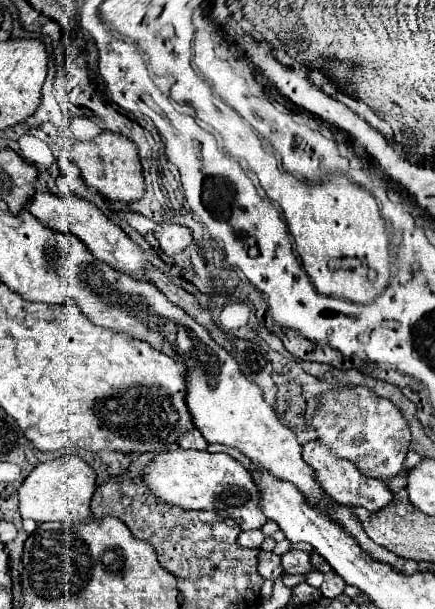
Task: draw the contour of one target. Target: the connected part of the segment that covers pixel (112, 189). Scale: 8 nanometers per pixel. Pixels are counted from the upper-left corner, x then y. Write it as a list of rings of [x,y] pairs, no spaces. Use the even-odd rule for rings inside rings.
[[[101,132],[89,142],[77,142],[73,146],[73,160],[79,166],[85,184],[97,188],[109,200],[135,202],[145,192],[143,170],[141,170],[137,148],[125,136],[113,132]]]

